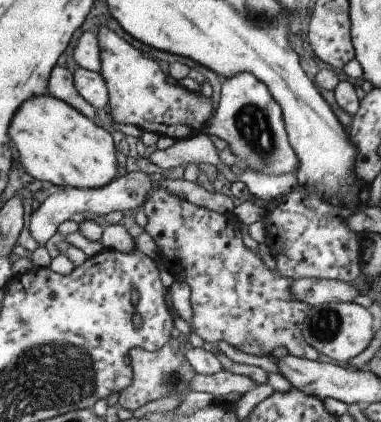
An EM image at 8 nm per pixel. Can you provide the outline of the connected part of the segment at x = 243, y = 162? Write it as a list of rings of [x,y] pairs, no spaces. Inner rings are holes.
[[[240,73],[221,80],[220,97],[211,117],[201,126],[204,134],[214,134],[226,142],[234,156],[235,172],[254,170],[264,176],[278,176],[297,171],[299,164],[287,141],[281,108],[263,82],[251,74]]]

